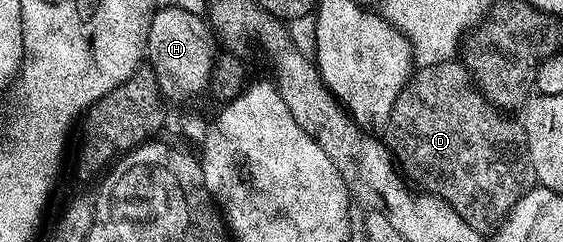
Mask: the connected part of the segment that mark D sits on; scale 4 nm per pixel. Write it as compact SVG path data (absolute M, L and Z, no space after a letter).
M462 60L442 61L429 67L418 67L412 72L407 86L393 103L393 111L385 126L385 144L398 168L416 186L449 202L457 215L461 215L461 219L470 225L494 226L502 222L511 208L537 185L522 124L518 120L510 121L507 117L510 116L496 109L485 100L482 93L473 88L472 79Z

